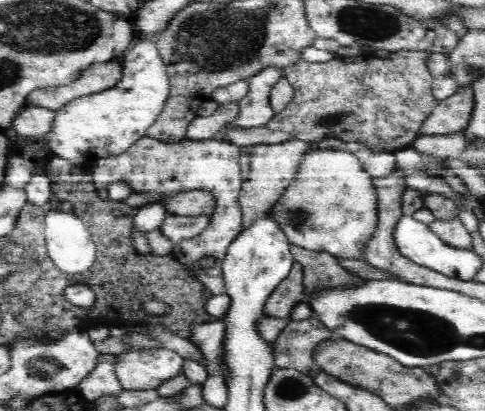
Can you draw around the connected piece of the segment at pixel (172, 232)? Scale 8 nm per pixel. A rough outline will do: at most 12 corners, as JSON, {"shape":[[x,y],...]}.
{"shape":[[168,213],[160,232],[177,244],[200,235],[207,215]]}

